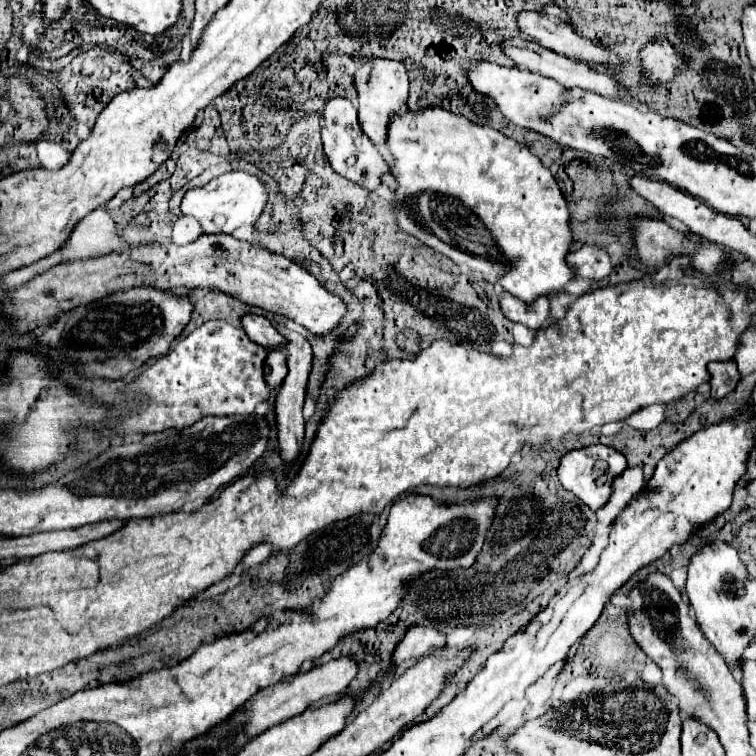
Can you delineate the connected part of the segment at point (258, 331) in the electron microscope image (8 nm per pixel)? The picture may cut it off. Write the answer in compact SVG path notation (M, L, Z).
M244 315L242 327L250 341L262 345L264 349L278 349L286 343L286 339L274 329L274 325L262 315Z

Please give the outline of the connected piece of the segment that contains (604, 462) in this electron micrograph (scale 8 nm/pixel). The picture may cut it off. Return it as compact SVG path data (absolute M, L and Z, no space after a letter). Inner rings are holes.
M592 445L592 447L584 447L584 449L576 449L564 455L560 469L558 469L558 479L560 483L572 491L582 503L586 503L592 511L598 511L600 507L604 507L612 495L612 483L614 479L626 469L626 457L606 445Z

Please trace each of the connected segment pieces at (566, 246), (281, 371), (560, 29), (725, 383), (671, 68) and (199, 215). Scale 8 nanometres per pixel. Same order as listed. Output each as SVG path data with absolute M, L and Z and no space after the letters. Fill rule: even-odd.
M432 107L432 109L424 109L424 111L416 111L416 113L398 113L396 117L392 117L390 121L390 133L388 133L388 149L394 155L396 163L392 167L392 173L396 175L400 189L398 189L398 209L394 211L400 229L404 229L406 233L412 233L416 239L420 239L422 243L430 245L432 249L436 249L438 253L450 257L456 265L464 265L470 271L480 273L486 281L490 283L498 283L500 287L504 287L504 291L508 291L510 295L522 299L524 303L534 303L538 297L542 295L556 295L560 291L564 291L566 283L574 279L576 271L568 265L566 255L570 253L572 247L572 231L570 231L570 211L568 211L568 203L566 197L562 195L556 177L550 173L550 169L534 155L530 153L528 147L518 145L514 139L502 135L500 131L492 129L492 127L484 127L484 125L474 125L472 121L468 121L466 117L454 115L446 109L440 107Z
M276 351L276 353L268 353L268 361L266 361L266 381L268 385L278 391L284 377L288 375L288 367L286 367L286 355L284 351Z
M534 11L520 13L518 27L524 35L534 37L546 49L552 49L560 55L574 57L590 65L596 65L596 63L606 63L606 65L616 65L616 67L620 65L620 57L614 51L594 45L594 41L576 33L570 25L548 21L548 17L540 13L534 13Z
M734 361L726 363L712 363L708 365L708 371L712 373L712 399L722 399L730 391L734 391L736 383L740 381L740 373L736 369Z
M652 41L642 49L642 67L644 67L644 77L650 83L656 81L668 81L672 73L676 71L676 65L684 65L680 57L676 57L676 49L668 45L668 41Z
M232 171L222 177L212 179L206 187L190 189L182 199L182 213L198 219L204 233L234 233L238 227L252 225L260 217L268 201L266 183L246 171Z

